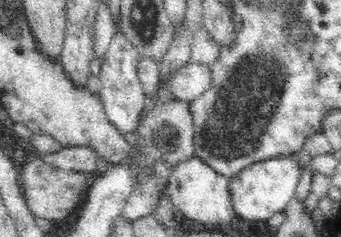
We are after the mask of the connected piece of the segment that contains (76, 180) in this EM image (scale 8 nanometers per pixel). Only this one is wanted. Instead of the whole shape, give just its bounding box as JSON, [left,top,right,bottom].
[17,157,90,221]

